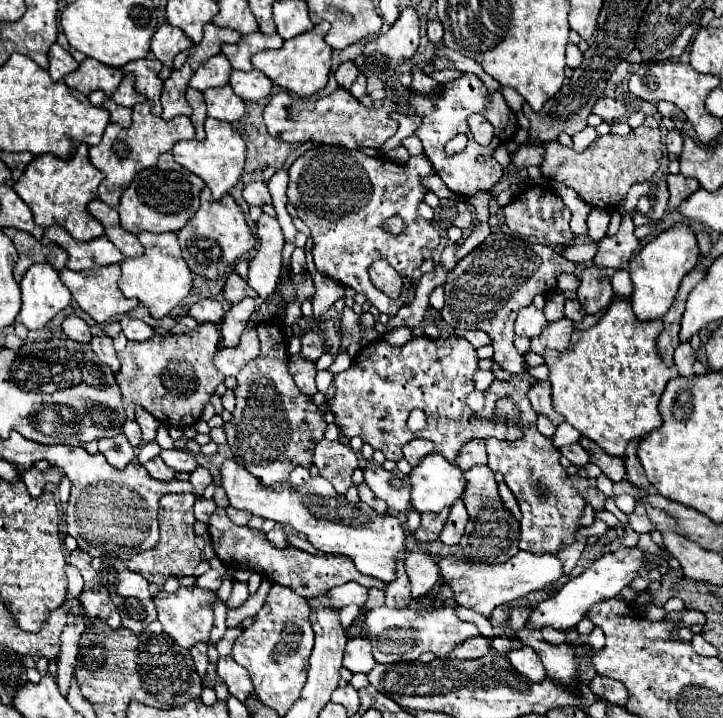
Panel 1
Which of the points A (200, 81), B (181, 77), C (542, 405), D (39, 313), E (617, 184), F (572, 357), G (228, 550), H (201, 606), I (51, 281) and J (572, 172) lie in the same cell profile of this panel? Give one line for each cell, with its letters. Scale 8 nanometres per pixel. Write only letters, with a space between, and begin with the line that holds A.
A
B
C
D I
E J
F
G
H

